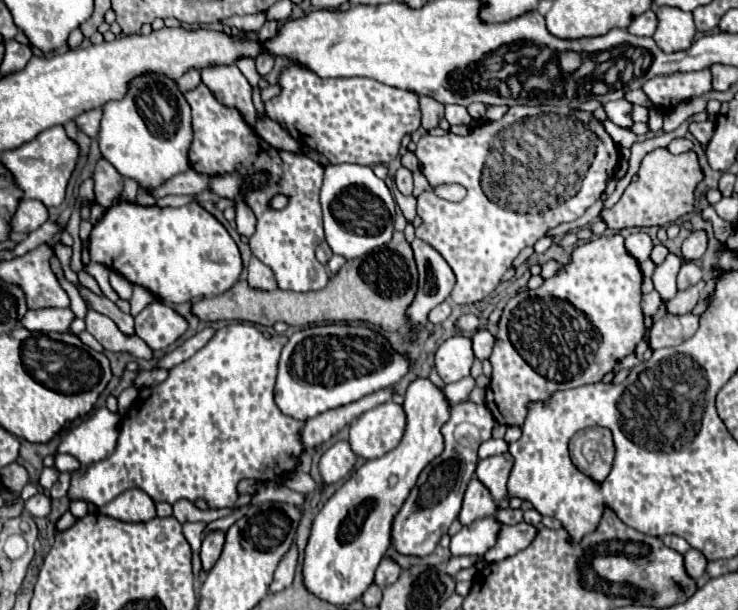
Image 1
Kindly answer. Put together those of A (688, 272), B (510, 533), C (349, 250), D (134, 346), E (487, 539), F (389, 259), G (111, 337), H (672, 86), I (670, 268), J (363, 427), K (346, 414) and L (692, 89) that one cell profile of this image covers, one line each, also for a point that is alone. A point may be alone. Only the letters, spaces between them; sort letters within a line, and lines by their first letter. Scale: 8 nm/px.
A
B
C
D G
E
F
H L
I
J
K

